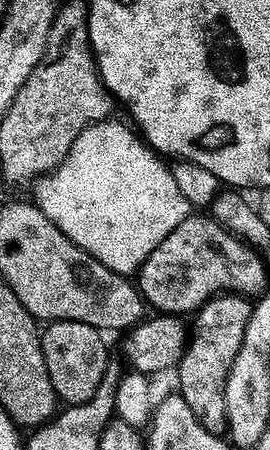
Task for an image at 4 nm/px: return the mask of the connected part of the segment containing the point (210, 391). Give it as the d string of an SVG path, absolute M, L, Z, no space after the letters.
M233 292L219 293L202 305L193 315L194 330L192 326L186 348L176 367L177 393L182 395L188 408L192 408L196 420L200 420L204 428L215 432L221 431L226 424L224 388L232 360L236 360L236 352L240 352L240 340L244 340L251 305L249 297Z

